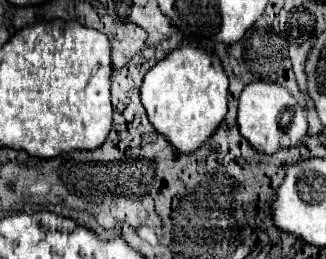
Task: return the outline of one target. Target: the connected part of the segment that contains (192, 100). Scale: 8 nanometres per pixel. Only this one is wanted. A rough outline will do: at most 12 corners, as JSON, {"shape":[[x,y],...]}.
{"shape":[[184,43],[152,66],[140,98],[180,152],[226,116],[220,60]]}

